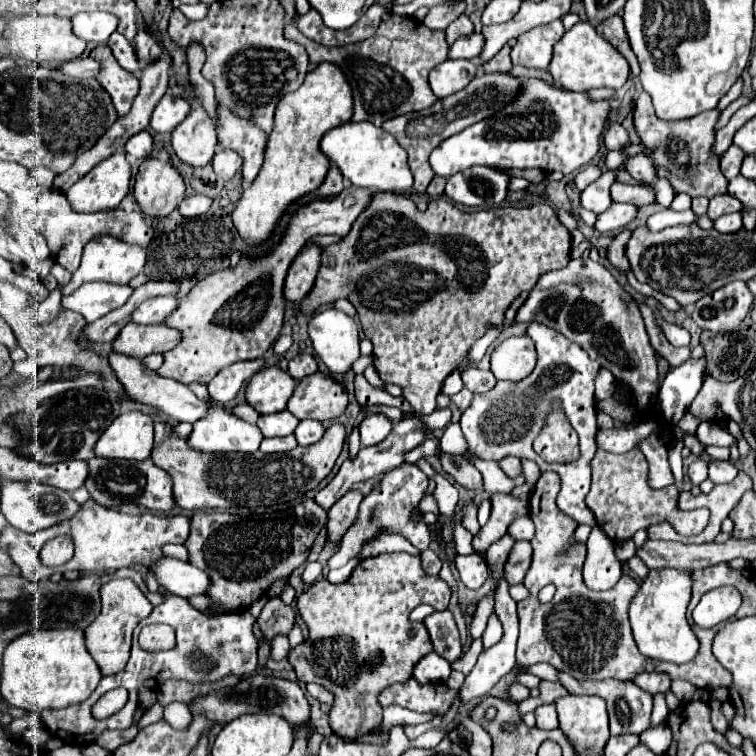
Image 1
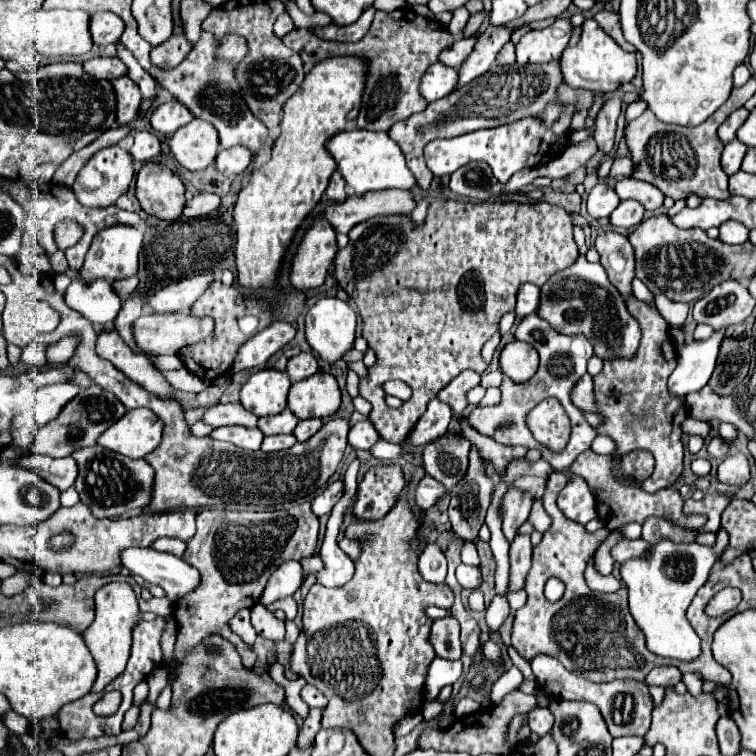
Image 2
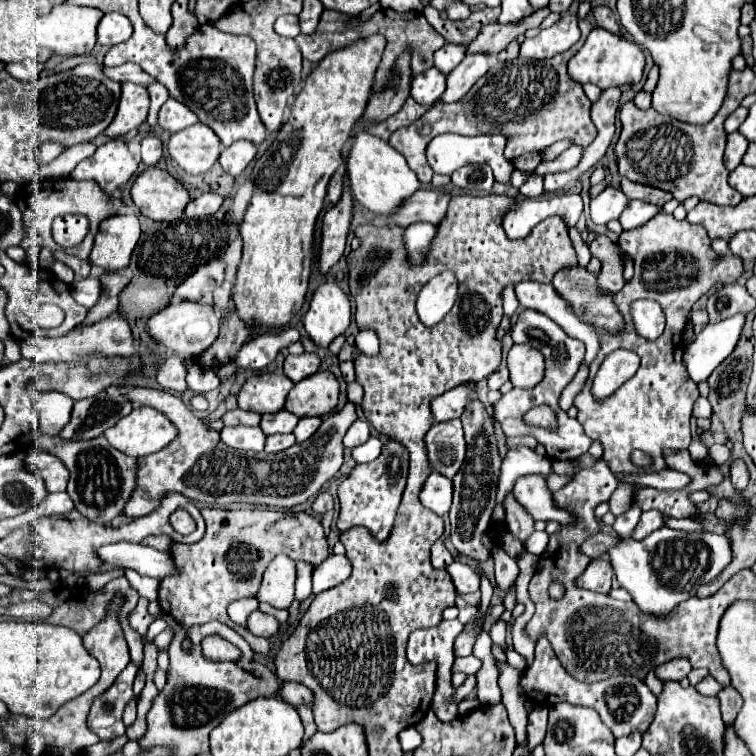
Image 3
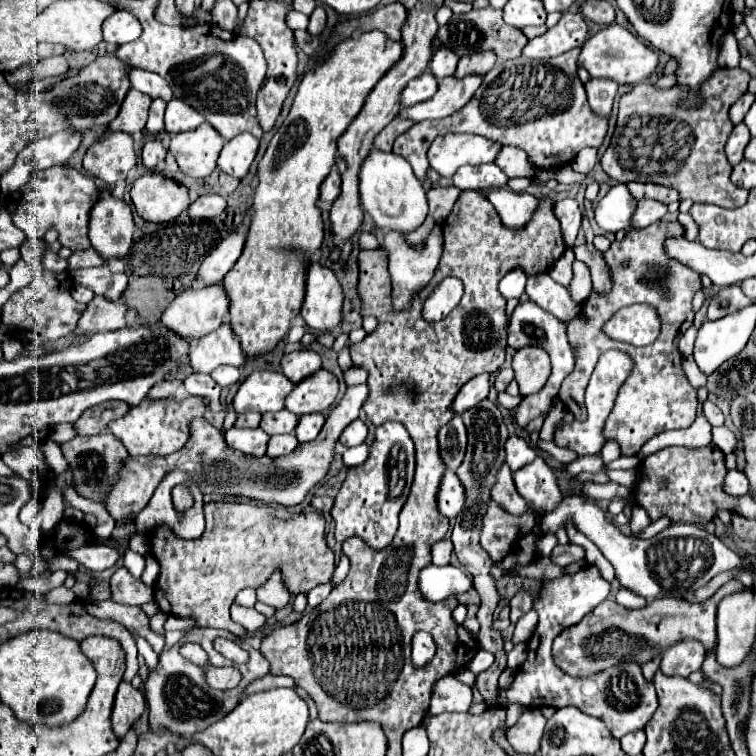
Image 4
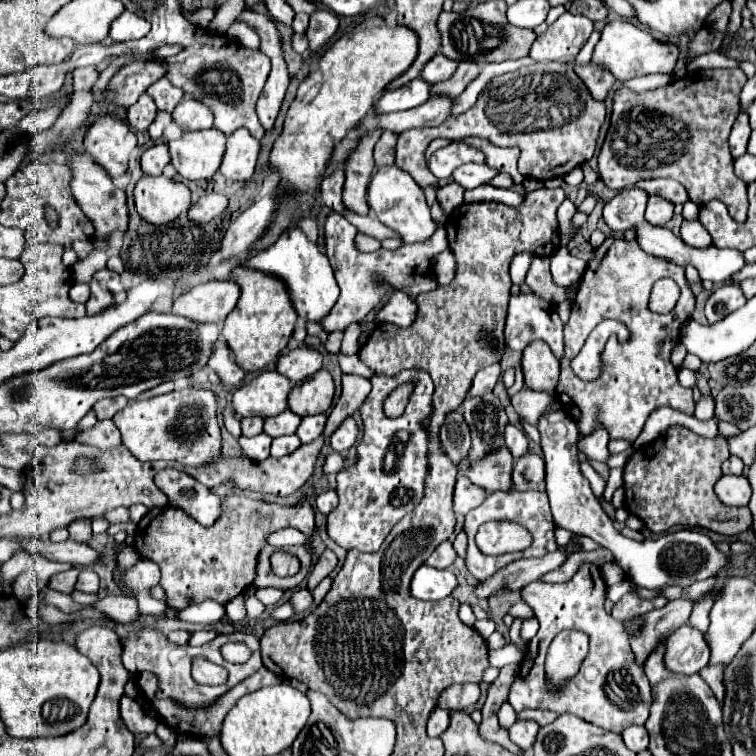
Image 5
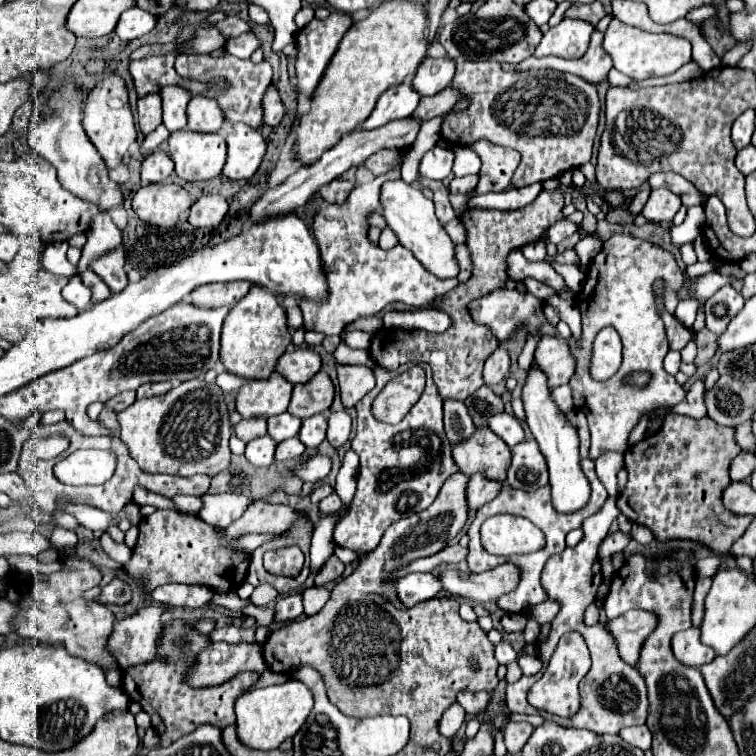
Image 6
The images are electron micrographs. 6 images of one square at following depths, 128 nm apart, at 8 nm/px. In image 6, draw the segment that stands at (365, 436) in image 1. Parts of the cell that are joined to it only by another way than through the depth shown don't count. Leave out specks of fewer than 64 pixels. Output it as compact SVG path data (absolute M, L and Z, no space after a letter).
M346 410L342 412L332 412L328 414L328 442L334 448L340 448L346 444L346 440L350 438L350 414Z

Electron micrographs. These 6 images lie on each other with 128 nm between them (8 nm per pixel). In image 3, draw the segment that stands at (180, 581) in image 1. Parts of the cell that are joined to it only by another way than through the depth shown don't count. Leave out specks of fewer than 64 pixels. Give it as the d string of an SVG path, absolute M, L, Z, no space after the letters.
M130 542L106 544L98 548L98 556L104 564L118 568L134 568L138 574L152 576L156 580L162 580L178 572L168 552L160 552L140 544L130 544Z

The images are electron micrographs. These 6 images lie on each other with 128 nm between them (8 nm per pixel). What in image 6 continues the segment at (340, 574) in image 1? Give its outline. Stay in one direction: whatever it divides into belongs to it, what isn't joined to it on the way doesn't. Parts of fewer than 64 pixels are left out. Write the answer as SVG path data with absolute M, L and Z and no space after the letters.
M292 594L286 598L278 598L274 604L274 622L286 622L286 620L296 620L302 616L302 596Z

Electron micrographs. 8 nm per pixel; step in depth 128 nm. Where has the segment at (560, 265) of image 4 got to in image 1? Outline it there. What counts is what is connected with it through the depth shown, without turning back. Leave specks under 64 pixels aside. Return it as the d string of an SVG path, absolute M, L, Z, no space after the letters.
M578 258L570 260L562 270L544 274L516 314L516 322L528 324L532 320L558 330L572 342L578 342L600 366L608 368L618 382L632 388L638 408L646 408L656 400L656 350L650 346L636 300L616 282L602 262Z

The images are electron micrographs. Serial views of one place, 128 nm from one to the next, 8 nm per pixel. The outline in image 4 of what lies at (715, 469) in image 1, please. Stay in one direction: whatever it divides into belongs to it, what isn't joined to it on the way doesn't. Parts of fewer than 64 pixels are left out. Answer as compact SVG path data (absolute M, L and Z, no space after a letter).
M730 470L724 478L724 492L730 496L746 496L748 494L748 480L742 472Z

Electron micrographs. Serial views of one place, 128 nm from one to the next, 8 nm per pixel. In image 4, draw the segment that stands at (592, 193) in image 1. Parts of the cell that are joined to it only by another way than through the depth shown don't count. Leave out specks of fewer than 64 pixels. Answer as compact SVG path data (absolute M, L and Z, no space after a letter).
M616 184L596 206L596 222L606 232L632 230L632 212L636 210L636 198L628 192L626 184Z

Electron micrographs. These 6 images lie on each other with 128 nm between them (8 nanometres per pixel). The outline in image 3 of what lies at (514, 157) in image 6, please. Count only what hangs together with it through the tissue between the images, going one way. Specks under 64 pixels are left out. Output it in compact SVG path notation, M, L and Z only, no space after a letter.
M522 154L516 160L512 160L512 164L516 164L516 170L520 172L534 172L534 168L540 164L540 154Z

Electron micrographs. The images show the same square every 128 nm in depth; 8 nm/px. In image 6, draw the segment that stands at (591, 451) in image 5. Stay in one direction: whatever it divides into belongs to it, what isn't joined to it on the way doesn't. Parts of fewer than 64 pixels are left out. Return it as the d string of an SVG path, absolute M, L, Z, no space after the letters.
M606 452L604 456L600 456L596 460L596 474L600 478L600 482L604 484L604 488L608 490L610 496L618 494L618 480L616 480L616 472L622 468L622 454L618 452Z

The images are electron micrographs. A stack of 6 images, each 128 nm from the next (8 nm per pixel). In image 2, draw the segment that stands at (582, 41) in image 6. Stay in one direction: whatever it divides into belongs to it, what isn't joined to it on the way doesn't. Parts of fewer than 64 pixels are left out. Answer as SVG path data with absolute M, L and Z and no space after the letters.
M558 18L552 26L544 30L530 30L516 44L516 56L518 56L516 62L524 66L560 58L564 48L568 46L570 36L572 36L570 18Z

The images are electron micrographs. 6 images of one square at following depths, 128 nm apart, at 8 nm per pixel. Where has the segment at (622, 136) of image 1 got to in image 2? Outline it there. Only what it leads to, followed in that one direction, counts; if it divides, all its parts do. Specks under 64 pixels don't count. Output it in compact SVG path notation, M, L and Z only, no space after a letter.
M616 95L608 96L602 110L596 118L596 130L594 140L598 144L598 150L604 154L610 154L614 148L614 132L616 132L616 120L621 113L622 100Z

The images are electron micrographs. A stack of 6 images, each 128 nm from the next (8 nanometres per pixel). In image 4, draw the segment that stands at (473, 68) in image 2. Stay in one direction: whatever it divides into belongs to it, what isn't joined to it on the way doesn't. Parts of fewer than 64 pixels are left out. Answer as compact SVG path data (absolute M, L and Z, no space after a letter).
M454 76L438 80L438 92L416 106L410 108L400 108L398 118L412 120L412 122L422 122L422 120L440 120L456 110L460 110L468 100L474 96L474 92L480 88L482 78L480 76L466 76L462 80L456 80Z

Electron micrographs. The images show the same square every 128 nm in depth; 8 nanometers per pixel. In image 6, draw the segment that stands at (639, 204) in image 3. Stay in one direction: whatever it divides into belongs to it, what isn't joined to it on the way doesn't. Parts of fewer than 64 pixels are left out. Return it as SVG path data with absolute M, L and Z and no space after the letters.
M654 188L642 214L648 218L648 220L668 220L672 222L674 214L678 212L680 208L680 196L666 190L666 188Z

